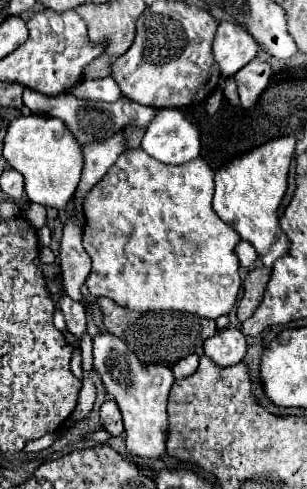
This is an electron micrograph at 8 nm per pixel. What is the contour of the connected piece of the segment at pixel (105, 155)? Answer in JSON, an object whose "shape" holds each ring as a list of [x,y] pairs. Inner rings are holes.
{"shape":[[[117,134],[109,140],[105,140],[103,144],[89,144],[83,148],[83,156],[85,156],[85,168],[83,168],[83,176],[81,182],[77,186],[75,192],[75,212],[77,212],[77,222],[81,228],[85,228],[85,214],[83,214],[83,202],[87,192],[107,174],[107,170],[111,168],[111,164],[119,158],[119,154],[125,150],[125,140],[123,134]]]}

